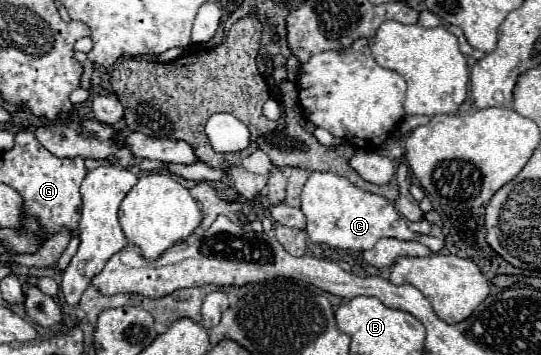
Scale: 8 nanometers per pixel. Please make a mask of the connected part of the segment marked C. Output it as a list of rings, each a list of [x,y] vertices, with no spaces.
[[[314,171],[310,179],[304,185],[302,191],[302,213],[308,219],[306,233],[314,243],[328,245],[332,249],[352,249],[352,251],[366,251],[376,245],[382,237],[394,237],[394,239],[406,239],[406,241],[420,241],[430,251],[440,251],[444,247],[444,241],[434,235],[420,235],[412,233],[408,229],[408,221],[396,211],[394,203],[374,195],[366,193],[358,187],[354,187],[348,179],[338,177],[334,173],[318,173]]]

